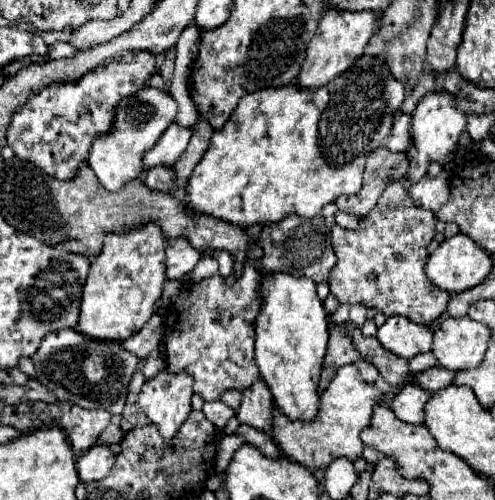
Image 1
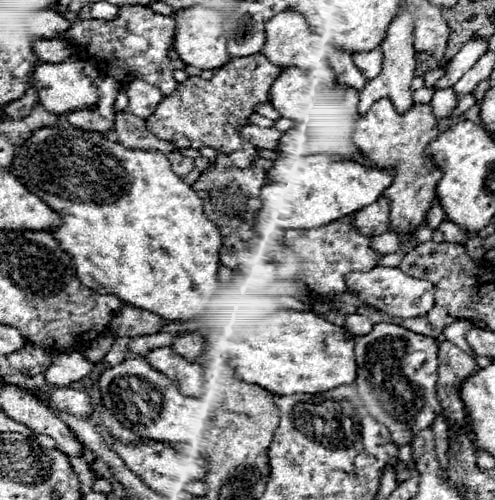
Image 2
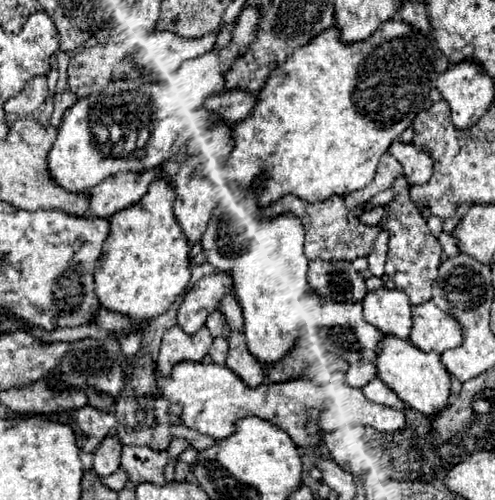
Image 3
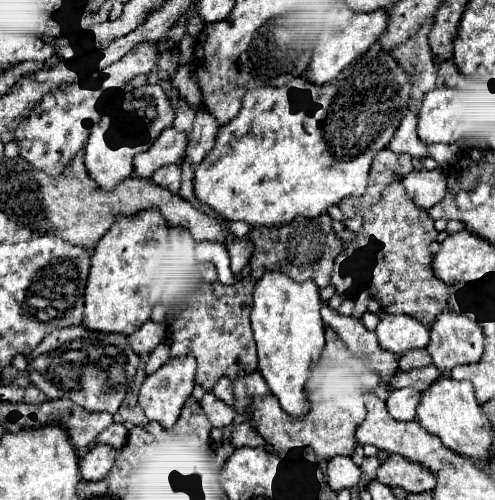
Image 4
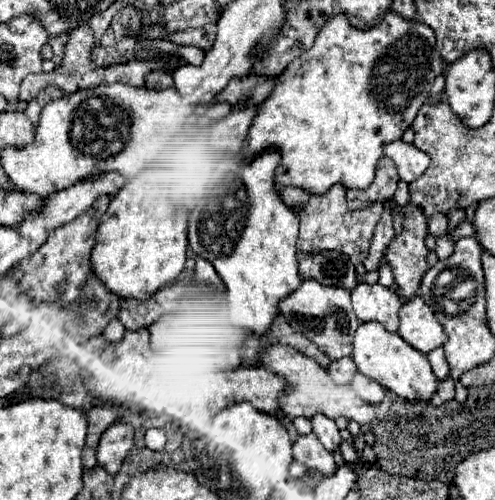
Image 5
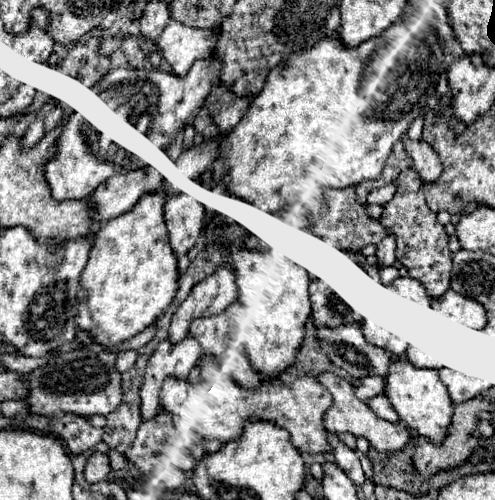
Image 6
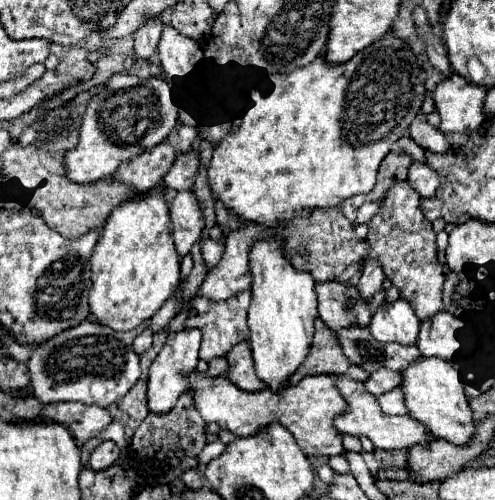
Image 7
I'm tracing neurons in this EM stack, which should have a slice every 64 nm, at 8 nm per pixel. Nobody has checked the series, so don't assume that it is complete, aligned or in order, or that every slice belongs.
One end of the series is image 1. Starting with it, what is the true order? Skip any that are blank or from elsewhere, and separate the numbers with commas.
1, 4, 2, 7, 6, 3, 5

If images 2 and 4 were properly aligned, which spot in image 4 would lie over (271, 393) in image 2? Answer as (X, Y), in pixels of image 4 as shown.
(96, 239)

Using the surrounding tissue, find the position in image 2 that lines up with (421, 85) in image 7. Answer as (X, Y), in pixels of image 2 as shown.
(47, 123)

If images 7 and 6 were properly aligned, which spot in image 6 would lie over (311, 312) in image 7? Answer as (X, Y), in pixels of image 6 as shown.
(307, 318)

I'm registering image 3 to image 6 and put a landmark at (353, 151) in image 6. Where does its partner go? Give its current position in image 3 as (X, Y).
(340, 164)

